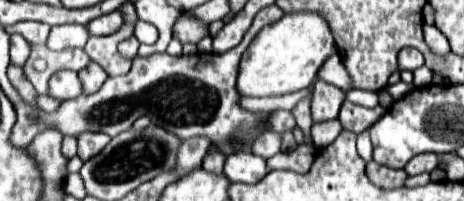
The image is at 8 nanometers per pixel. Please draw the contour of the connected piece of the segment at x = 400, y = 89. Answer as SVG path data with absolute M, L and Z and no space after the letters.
M399 81L399 83L395 83L395 85L387 85L383 91L387 91L391 97L397 97L397 99L401 99L401 97L405 97L409 91L413 91L413 89L415 89L413 85L407 85L407 83Z

